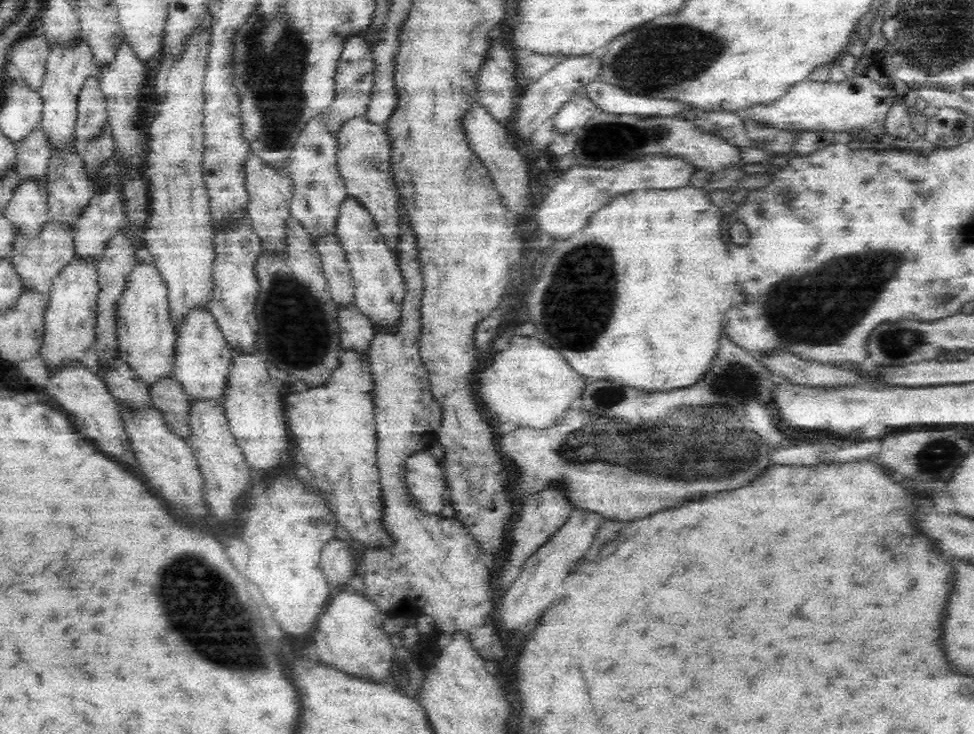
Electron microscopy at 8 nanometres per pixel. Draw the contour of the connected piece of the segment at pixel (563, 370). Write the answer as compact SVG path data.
M512 334L508 338L508 349L496 348L484 364L471 372L468 381L477 413L490 426L498 426L503 430L544 430L556 424L564 412L571 409L570 404L580 399L579 390L583 387L582 379L572 368L568 367L566 359L553 348L546 346L541 340L528 334Z

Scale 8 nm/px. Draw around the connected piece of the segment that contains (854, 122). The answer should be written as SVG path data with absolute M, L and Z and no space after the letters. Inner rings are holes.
M868 76L841 82L822 82L806 78L793 82L782 94L769 101L755 102L743 110L740 109L740 120L744 125L754 125L763 130L777 132L834 132L863 127L872 133L881 133L881 122L891 103L892 88L883 86Z

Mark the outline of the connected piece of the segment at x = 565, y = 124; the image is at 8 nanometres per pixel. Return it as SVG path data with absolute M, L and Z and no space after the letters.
M573 96L554 113L550 120L550 130L556 130L558 134L569 134L575 126L582 126L595 110L595 106L582 96Z

